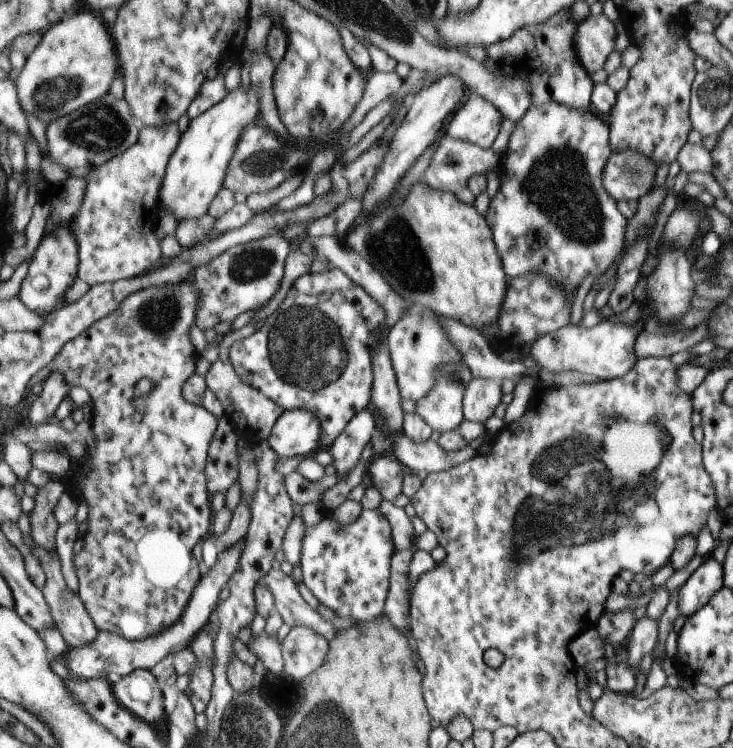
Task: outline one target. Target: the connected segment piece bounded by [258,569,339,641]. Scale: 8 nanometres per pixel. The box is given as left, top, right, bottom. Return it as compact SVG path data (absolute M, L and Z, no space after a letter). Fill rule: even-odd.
M271 569L271 572L265 574L258 584L267 586L273 592L276 602L275 612L290 627L307 626L315 630L317 634L323 634L329 641L339 634L339 629L335 628L335 624L312 608L302 597L296 580L285 574L283 570Z

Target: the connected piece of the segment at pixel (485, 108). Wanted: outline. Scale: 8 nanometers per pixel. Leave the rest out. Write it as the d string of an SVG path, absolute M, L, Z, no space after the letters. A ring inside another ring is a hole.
M472 94L447 121L449 128L446 132L453 138L491 149L500 136L504 120L501 110L493 102L489 102L483 96Z

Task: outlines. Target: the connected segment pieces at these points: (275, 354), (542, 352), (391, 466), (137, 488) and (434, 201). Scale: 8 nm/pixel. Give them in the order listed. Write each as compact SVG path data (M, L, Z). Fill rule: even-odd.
M329 266L320 273L301 272L283 302L258 331L233 344L231 362L247 384L262 391L284 410L305 408L315 412L323 424L321 445L330 448L356 414L371 409L375 381L372 357L385 328L388 328L387 314L383 306L344 270Z
M644 319L637 321L633 326L625 326L624 324L613 324L609 321L601 321L592 327L585 327L581 324L567 326L556 330L555 333L549 333L538 337L531 346L530 356L538 364L539 370L549 370L551 374L568 373L569 370L580 372L592 376L594 379L614 379L623 377L629 373L633 365L636 363L635 354L633 354L633 342L637 333L643 329Z
M393 454L374 458L369 466L374 485L381 490L384 500L391 502L401 494L407 472L406 466Z
M192 278L181 284L169 284L169 286L149 286L131 294L113 314L103 318L99 322L90 326L83 334L73 338L65 344L63 350L55 357L51 367L54 372L63 374L65 380L71 386L84 387L91 396L91 401L95 404L95 414L91 419L95 436L97 436L97 446L89 454L85 454L81 459L81 468L78 473L70 473L71 486L67 492L75 499L86 502L88 506L89 532L84 536L85 548L81 552L74 554L73 563L77 572L79 582L79 596L85 608L91 614L91 618L101 630L109 630L115 634L125 636L127 640L145 640L151 636L161 634L165 628L173 626L183 616L183 612L189 606L194 590L202 579L199 562L193 556L193 548L207 537L211 530L211 494L207 488L207 458L211 450L211 442L215 438L218 429L218 419L202 405L193 404L185 400L183 389L185 383L197 372L197 360L201 354L197 354L193 340L191 340L191 328L197 323L197 310L201 302L201 292L195 288ZM141 378L151 381L152 388L146 395L135 396L135 386Z
M424 180L411 188L409 196L399 206L390 203L379 213L369 214L354 223L343 238L344 245L367 258L407 302L430 308L480 331L497 324L507 296L509 276L486 216L479 214L473 204L460 202L453 192L435 190Z

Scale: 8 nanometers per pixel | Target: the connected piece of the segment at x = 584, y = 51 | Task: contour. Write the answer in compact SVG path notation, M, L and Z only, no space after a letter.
M603 13L588 15L581 24L577 24L573 48L577 52L577 62L581 68L589 74L604 68L608 54L614 50L616 35L614 23Z

